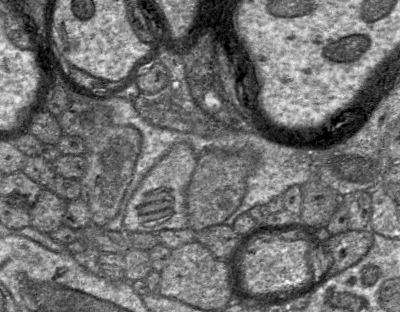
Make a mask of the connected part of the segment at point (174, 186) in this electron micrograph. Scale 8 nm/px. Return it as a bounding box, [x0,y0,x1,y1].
[122,143,198,234]

